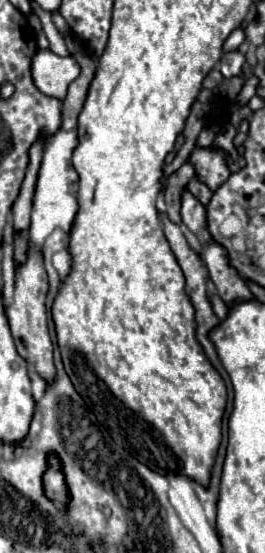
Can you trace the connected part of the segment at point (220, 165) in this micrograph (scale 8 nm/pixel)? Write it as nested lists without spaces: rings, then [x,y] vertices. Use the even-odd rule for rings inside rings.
[[[194,148],[188,162],[194,166],[194,174],[212,192],[216,192],[230,176],[226,152],[222,148]]]

